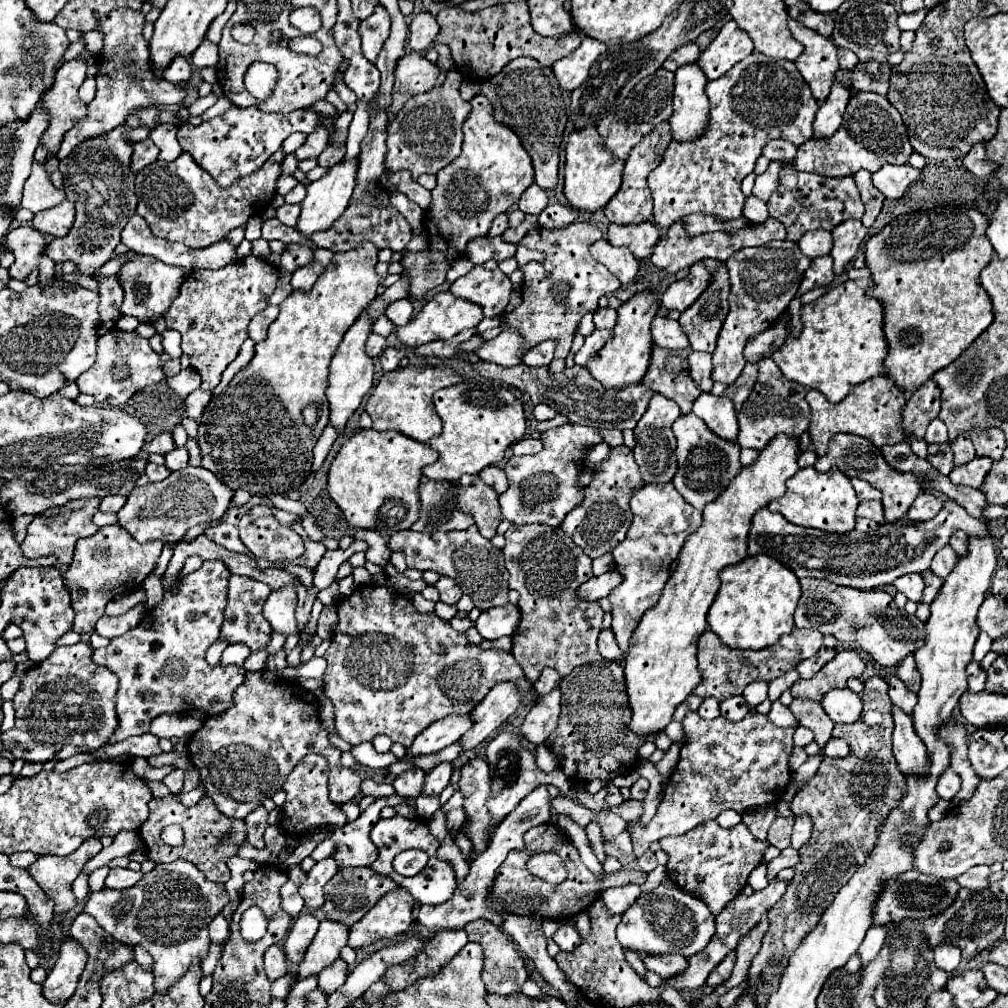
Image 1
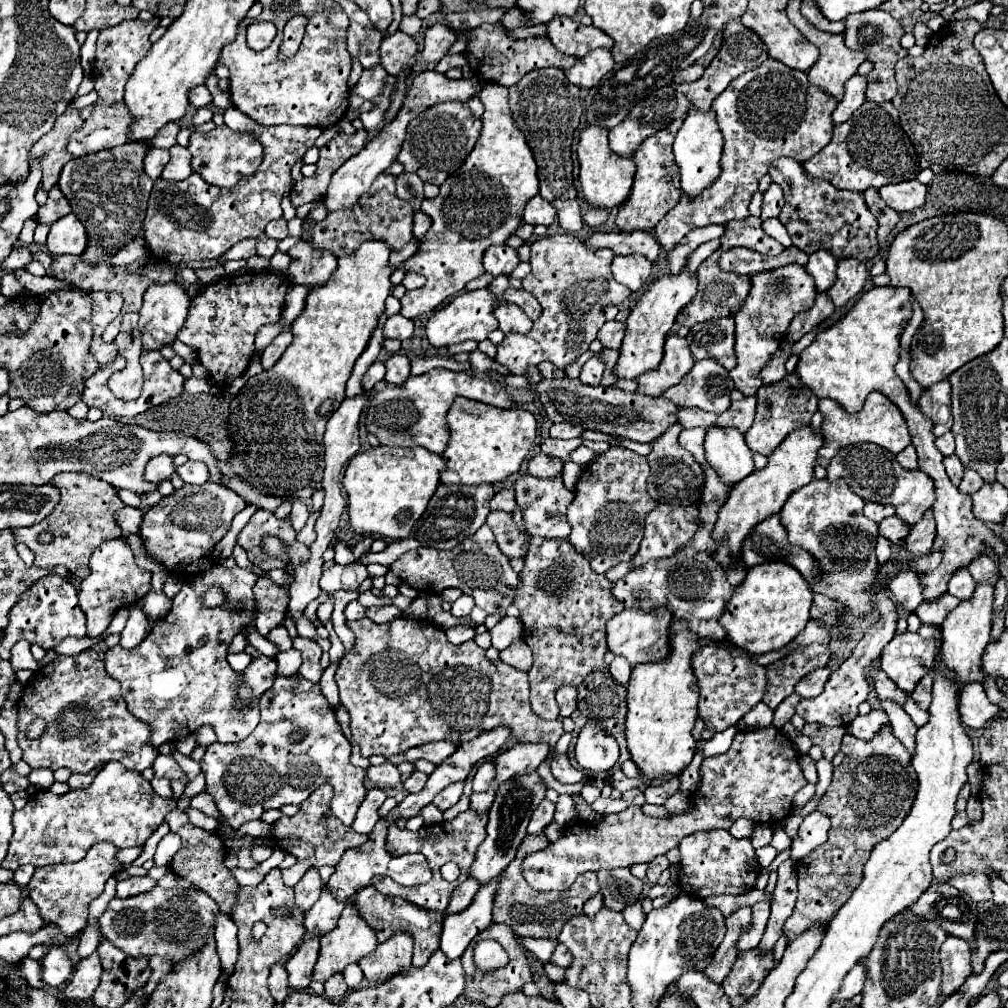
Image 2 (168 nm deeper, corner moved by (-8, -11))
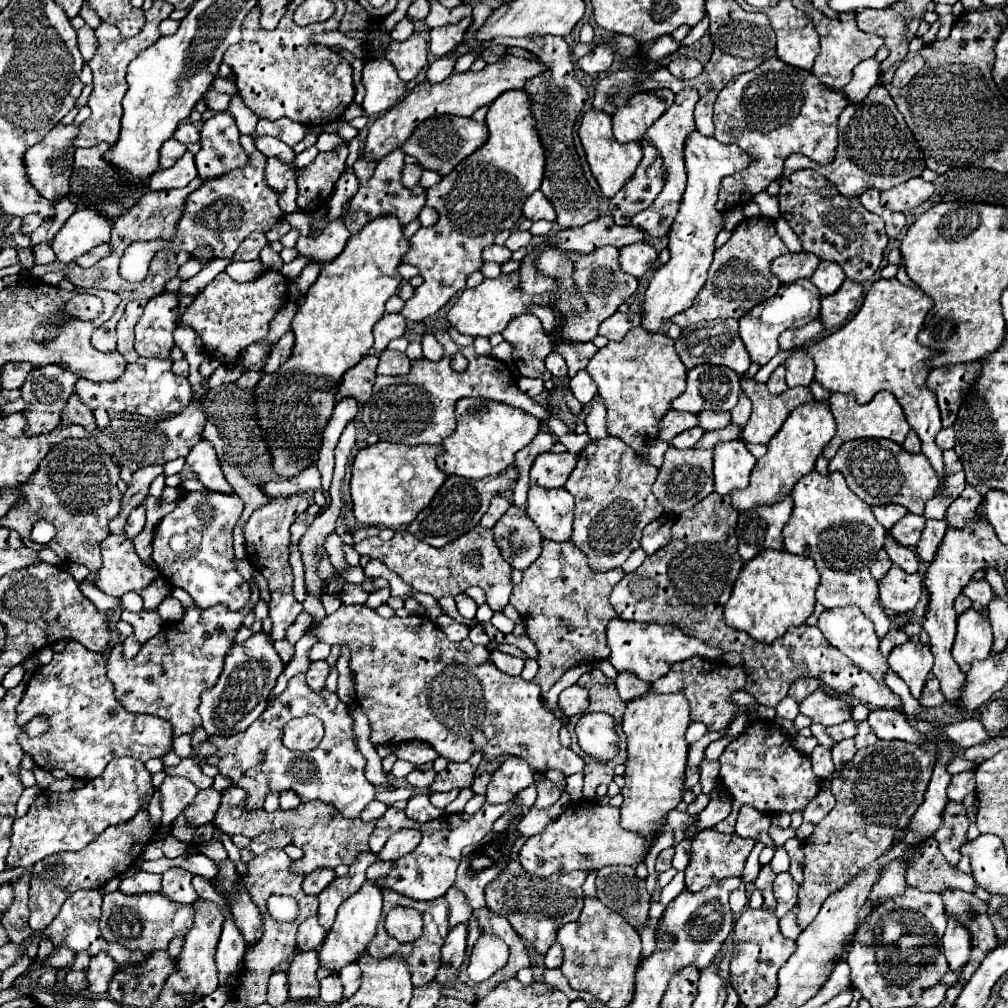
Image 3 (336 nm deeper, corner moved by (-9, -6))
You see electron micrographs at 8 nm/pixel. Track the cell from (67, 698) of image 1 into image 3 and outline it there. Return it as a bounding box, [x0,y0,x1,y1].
[16,641,172,781]

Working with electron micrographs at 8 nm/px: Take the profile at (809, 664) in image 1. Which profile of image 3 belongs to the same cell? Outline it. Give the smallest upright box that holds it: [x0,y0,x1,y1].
[788,679,820,703]

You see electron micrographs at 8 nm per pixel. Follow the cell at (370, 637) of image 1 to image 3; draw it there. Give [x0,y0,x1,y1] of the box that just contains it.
[310,605,584,777]

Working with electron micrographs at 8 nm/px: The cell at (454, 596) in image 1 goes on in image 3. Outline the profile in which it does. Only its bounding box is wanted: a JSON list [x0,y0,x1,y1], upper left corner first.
[454,595,478,621]

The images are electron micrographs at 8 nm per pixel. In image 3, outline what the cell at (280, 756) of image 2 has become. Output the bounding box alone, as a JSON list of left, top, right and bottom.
[208,675,376,819]

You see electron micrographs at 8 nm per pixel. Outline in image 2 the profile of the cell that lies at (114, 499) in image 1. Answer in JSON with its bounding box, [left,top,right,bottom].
[115,506,143,534]

